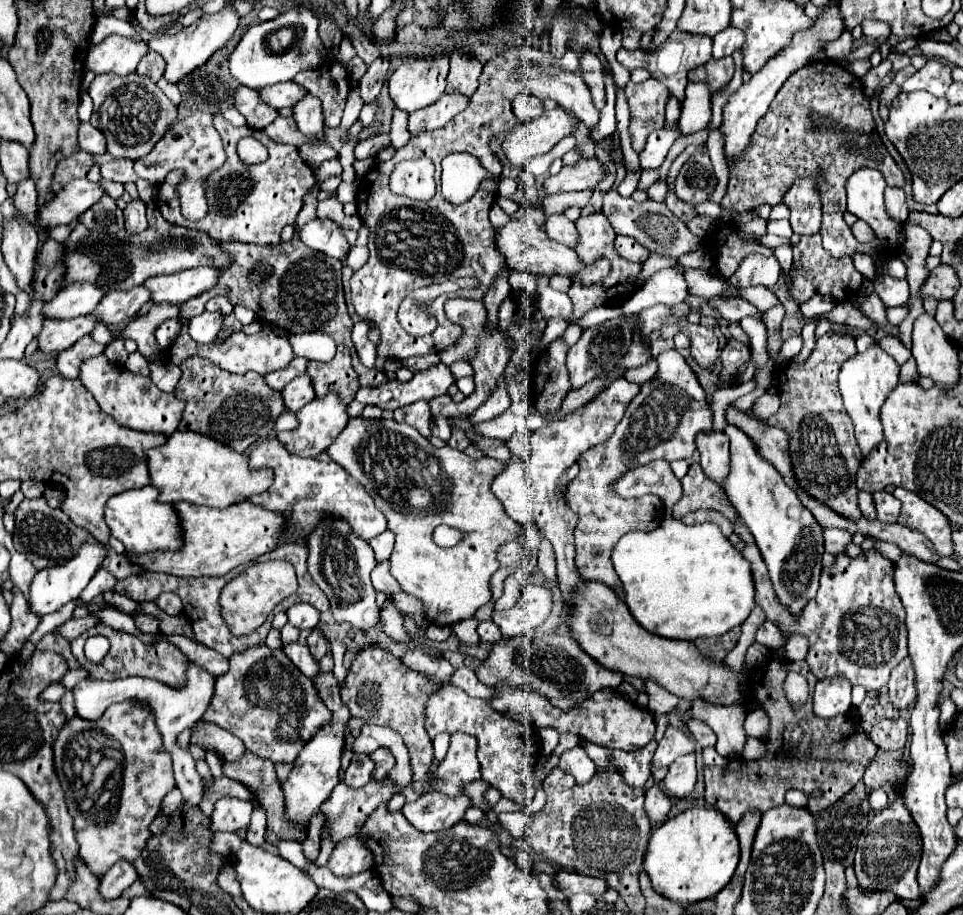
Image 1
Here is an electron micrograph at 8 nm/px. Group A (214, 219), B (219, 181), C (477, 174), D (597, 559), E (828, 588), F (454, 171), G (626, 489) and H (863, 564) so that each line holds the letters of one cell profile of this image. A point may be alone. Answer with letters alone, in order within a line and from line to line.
A B
C F
D
E H
G

